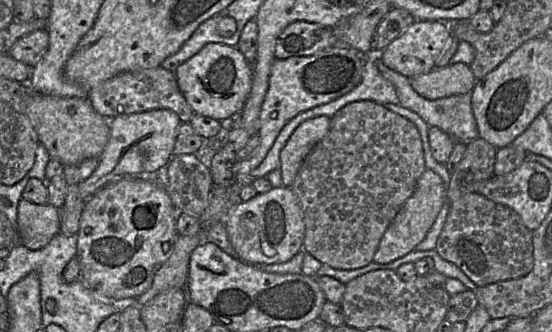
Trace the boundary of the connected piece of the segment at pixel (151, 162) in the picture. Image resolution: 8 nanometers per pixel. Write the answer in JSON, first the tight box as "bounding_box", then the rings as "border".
{"bounding_box":[79,109,182,201],"border":[[[153,109],[108,120],[110,137],[99,158],[98,167],[89,178],[79,183],[81,196],[86,201],[108,183],[120,177],[155,176],[163,172],[174,156],[177,130],[182,123],[179,116],[169,109]]]}

